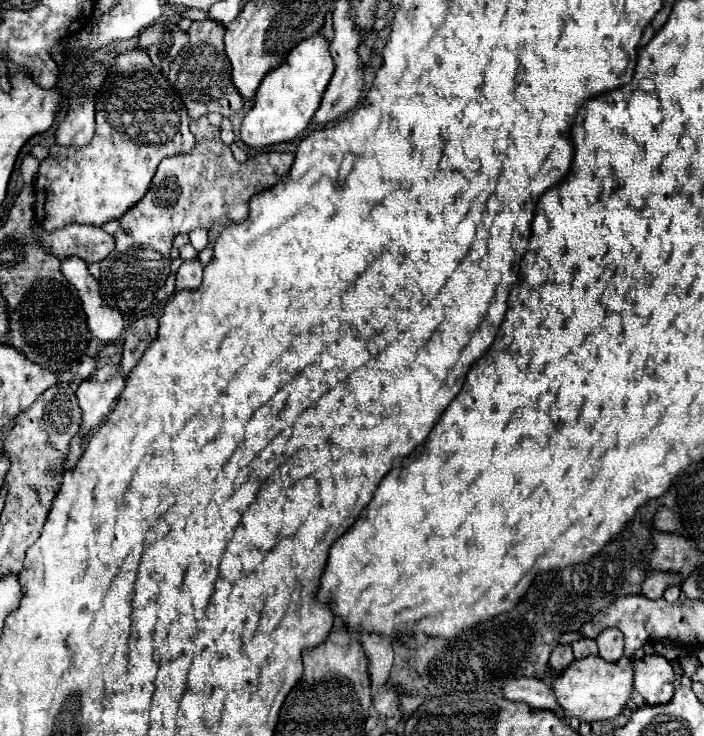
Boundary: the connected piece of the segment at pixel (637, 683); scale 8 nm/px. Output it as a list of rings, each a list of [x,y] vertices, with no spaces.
[[[644,654],[634,660],[634,688],[648,704],[666,704],[674,696],[672,664],[660,654]]]

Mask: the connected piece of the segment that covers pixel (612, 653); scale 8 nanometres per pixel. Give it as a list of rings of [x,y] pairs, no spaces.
[[[606,628],[598,638],[598,648],[600,648],[600,656],[608,662],[616,662],[622,652],[624,652],[624,640],[620,636],[620,630],[616,628]]]

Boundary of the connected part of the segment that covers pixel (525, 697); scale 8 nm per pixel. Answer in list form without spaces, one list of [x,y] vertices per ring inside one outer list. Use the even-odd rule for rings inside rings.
[[[514,678],[504,684],[504,698],[512,702],[526,702],[532,708],[540,710],[552,710],[558,716],[562,716],[560,706],[556,704],[556,694],[552,688],[538,678]]]

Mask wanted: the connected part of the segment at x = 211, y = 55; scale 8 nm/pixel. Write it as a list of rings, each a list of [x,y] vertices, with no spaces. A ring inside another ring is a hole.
[[[214,20],[192,22],[192,26],[188,28],[188,46],[178,52],[178,56],[170,66],[168,82],[182,98],[188,116],[192,120],[198,120],[202,114],[210,112],[220,112],[222,116],[230,116],[244,106],[244,100],[230,78],[230,64],[224,54],[222,36],[224,28]]]

